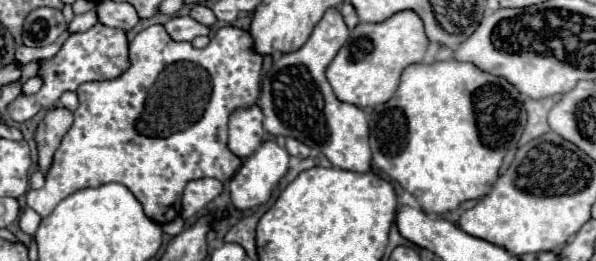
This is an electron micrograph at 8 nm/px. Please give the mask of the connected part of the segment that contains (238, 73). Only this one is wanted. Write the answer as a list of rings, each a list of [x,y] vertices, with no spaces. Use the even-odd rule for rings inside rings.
[[[149,26],[131,42],[129,60],[131,66],[121,78],[85,82],[77,88],[79,108],[75,110],[75,122],[53,156],[45,186],[27,192],[27,206],[39,216],[49,216],[61,200],[77,190],[119,182],[141,202],[147,218],[157,224],[167,224],[181,216],[181,194],[187,182],[205,176],[225,182],[231,180],[241,166],[241,158],[233,156],[227,148],[227,124],[231,112],[257,104],[263,62],[263,58],[251,50],[251,36],[245,30],[223,26],[215,32],[209,46],[199,50],[193,48],[191,42],[171,40],[163,26]]]

